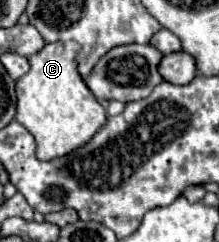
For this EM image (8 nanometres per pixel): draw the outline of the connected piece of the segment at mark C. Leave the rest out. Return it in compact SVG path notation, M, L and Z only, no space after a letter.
M52 42L46 44L38 54L30 56L30 72L16 82L18 112L16 120L26 126L38 144L38 160L54 160L66 156L86 142L106 124L106 108L84 84L76 56L80 52L78 42Z

